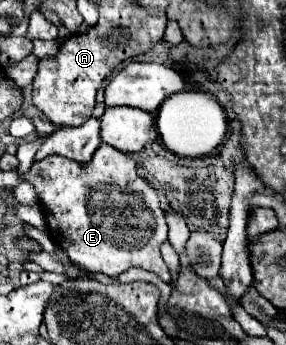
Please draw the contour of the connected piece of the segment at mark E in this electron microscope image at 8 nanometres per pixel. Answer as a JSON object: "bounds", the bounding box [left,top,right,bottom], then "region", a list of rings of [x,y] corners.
{"bounds":[28,143,170,283],"region":[[[102,143],[90,163],[76,163],[60,155],[50,155],[32,165],[28,171],[28,181],[32,181],[36,195],[40,197],[40,207],[46,217],[46,227],[50,239],[66,251],[66,255],[88,269],[90,273],[104,273],[108,277],[116,277],[130,267],[140,267],[156,273],[164,283],[170,283],[170,271],[160,255],[160,245],[166,239],[168,227],[164,221],[164,209],[158,193],[138,177],[136,163],[124,155],[122,151],[112,149],[108,143]]]}

